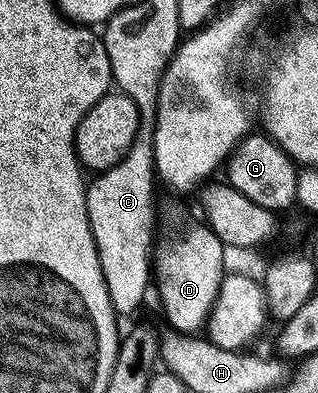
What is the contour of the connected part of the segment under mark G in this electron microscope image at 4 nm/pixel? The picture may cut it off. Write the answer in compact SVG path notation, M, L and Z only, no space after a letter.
M247 134L227 158L226 169L226 184L241 191L241 195L257 203L257 207L282 211L296 204L297 175L299 174L296 162L292 161L291 156L266 134Z

